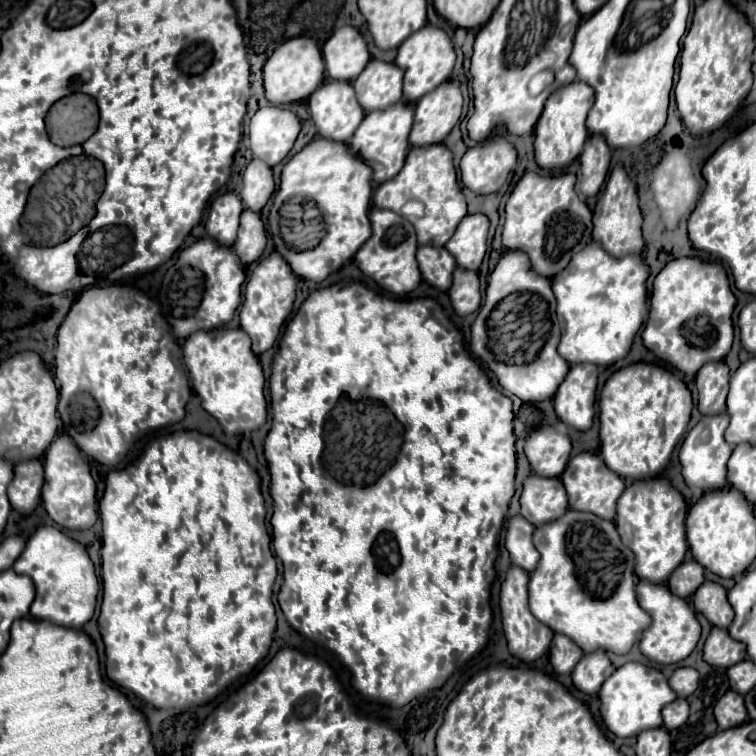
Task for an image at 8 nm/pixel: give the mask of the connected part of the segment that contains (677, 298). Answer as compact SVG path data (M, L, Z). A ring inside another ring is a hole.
M698 258L672 260L654 278L650 316L642 332L642 342L656 358L694 378L704 364L720 362L730 352L734 342L734 306L736 296L722 266Z

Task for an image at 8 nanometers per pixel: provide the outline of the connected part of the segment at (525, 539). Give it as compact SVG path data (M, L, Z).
M522 516L508 520L506 550L510 552L510 564L522 566L526 572L532 572L538 564L538 550L532 544L532 534L534 526L530 526Z

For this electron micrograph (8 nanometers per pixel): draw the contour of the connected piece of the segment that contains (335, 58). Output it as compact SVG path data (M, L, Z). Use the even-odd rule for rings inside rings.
M342 26L336 30L324 44L322 54L326 62L326 76L340 82L352 82L370 62L366 42L352 26Z

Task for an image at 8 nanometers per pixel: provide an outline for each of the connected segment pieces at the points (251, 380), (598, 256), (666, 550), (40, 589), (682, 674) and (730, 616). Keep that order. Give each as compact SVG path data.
M200 330L194 332L182 348L184 366L192 388L202 398L202 408L208 410L228 436L258 430L266 424L266 396L264 396L264 372L258 356L250 350L250 338L244 330Z
M596 242L586 244L574 254L570 266L552 280L558 300L556 314L562 324L558 354L568 364L612 366L622 360L648 316L646 280L648 268L640 254L612 258Z
M650 478L632 482L618 500L616 528L626 548L636 556L636 576L652 584L666 584L670 574L684 562L688 554L686 542L686 512L688 506L678 490L668 480Z
M38 528L26 542L24 552L18 556L18 562L14 562L14 570L18 574L30 576L36 586L36 600L30 608L32 618L42 618L58 626L80 630L94 616L96 598L100 592L94 564L88 558L86 548L68 538L58 528Z
M678 668L668 682L680 698L688 698L698 688L698 672L694 668Z
M704 582L694 594L694 610L700 612L712 626L728 628L734 620L734 610L720 584Z

